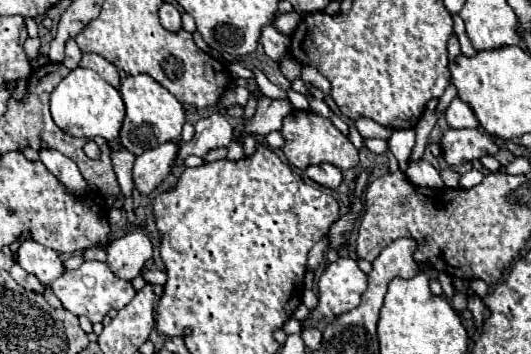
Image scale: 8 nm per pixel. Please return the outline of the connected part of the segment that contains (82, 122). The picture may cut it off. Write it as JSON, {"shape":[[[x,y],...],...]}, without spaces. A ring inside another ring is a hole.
{"shape":[[[77,67],[71,71],[51,93],[51,115],[57,127],[71,133],[73,137],[105,137],[113,141],[119,135],[123,117],[125,117],[125,103],[115,87],[111,87],[105,79],[99,77],[93,69]]]}

